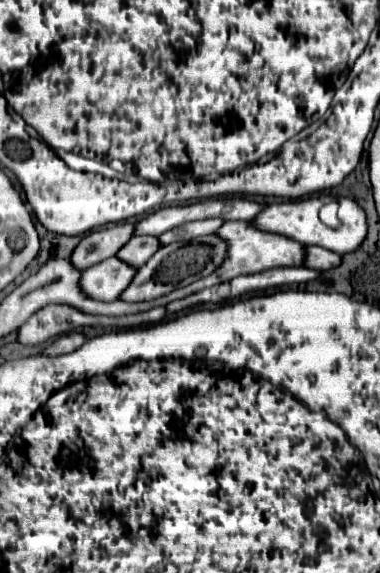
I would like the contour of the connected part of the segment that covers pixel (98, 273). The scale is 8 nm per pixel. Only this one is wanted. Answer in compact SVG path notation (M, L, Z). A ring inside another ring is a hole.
M113 256L91 266L89 270L83 270L79 278L79 290L83 290L83 294L87 294L89 298L113 302L129 286L135 272L137 270Z

